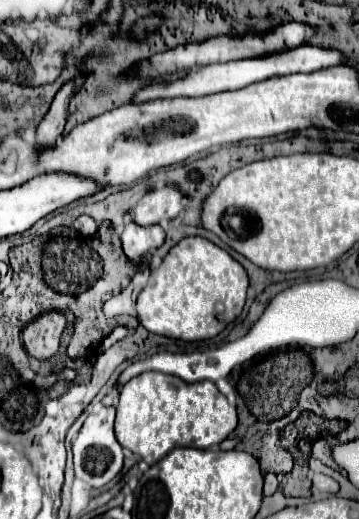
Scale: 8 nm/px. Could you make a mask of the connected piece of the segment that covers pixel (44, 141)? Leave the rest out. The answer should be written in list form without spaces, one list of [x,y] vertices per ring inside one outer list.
[[[74,81],[66,83],[58,91],[58,95],[52,101],[50,111],[46,113],[46,117],[38,125],[38,129],[36,129],[36,149],[52,147],[56,143],[56,139],[62,135],[66,115],[68,115],[68,103],[70,103],[72,95],[74,95]]]

